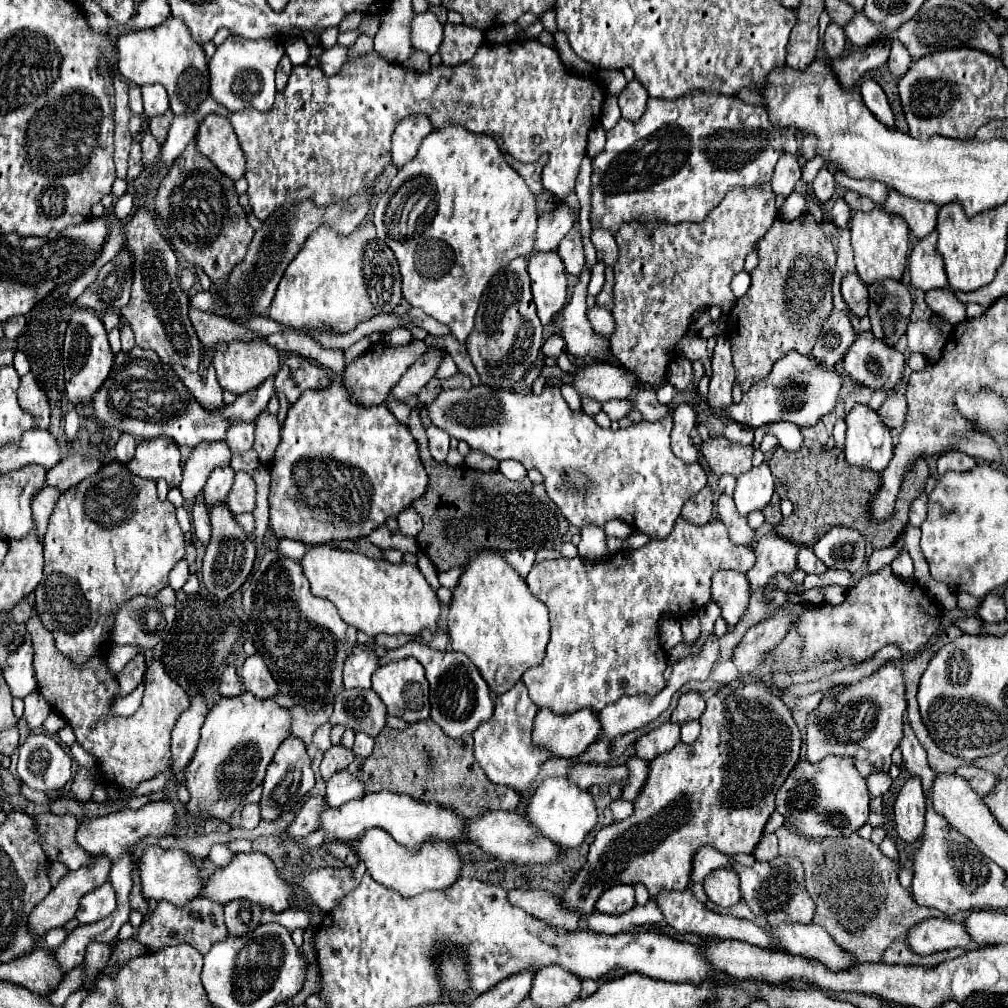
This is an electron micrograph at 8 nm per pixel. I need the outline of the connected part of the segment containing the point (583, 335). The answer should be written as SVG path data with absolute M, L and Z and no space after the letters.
M584 265L578 283L572 291L572 299L566 305L562 317L558 319L560 333L566 341L566 351L574 357L592 357L596 361L608 361L610 359L610 341L602 335L598 335L590 321L588 321L588 283L590 283L592 267Z

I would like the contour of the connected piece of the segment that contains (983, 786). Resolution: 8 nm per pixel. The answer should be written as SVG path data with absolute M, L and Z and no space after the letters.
M974 765L958 767L954 773L960 775L960 777L964 777L964 779L970 783L970 787L972 787L978 795L982 795L982 797L986 797L986 795L1000 783L1000 777L998 777L998 775L994 775L994 773L986 771L986 769L974 767Z

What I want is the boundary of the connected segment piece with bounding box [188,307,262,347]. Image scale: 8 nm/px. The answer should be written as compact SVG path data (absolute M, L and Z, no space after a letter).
M190 307L190 321L196 329L196 335L200 339L200 343L204 347L214 347L218 341L234 341L234 339L254 339L254 337L262 337L256 335L220 315L214 313L206 313L200 309Z

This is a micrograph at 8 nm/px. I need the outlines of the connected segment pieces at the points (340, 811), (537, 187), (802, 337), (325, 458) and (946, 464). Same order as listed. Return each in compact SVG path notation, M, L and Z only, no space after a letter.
M370 793L364 795L362 799L352 799L344 803L338 809L324 809L320 815L320 825L318 829L324 831L326 839L324 845L330 843L344 843L344 845L356 845L360 837L374 827L386 827L386 831L394 837L396 843L404 847L418 847L420 843L428 839L444 839L458 843L462 841L462 829L464 829L466 819L458 817L452 811L440 809L438 805L424 805L418 801L412 801L406 795L396 795L396 793Z
M516 161L514 163L514 169L518 171L518 175L526 181L526 185L530 187L530 191L536 195L536 197L540 197L542 193L544 193L544 187L542 187L542 179L540 179L540 175L542 175L542 165L536 165L536 163L532 163L532 165L526 165L526 163L520 163L520 161Z
M804 213L794 221L776 219L770 233L758 241L756 251L760 265L752 273L748 293L736 301L728 323L736 371L734 383L740 385L742 393L764 379L772 365L790 349L800 349L802 355L810 355L824 317L832 311L836 249L834 243L824 237L810 213Z
M332 381L326 389L310 389L290 405L280 445L270 463L270 521L268 527L278 539L296 539L306 545L342 539L368 537L370 531L384 525L388 517L398 517L418 497L426 493L428 473L418 457L418 445L406 425L382 403L364 407L352 401L342 381Z
M946 451L938 459L938 473L944 475L946 471L970 471L976 467L976 457L968 457L964 453Z

